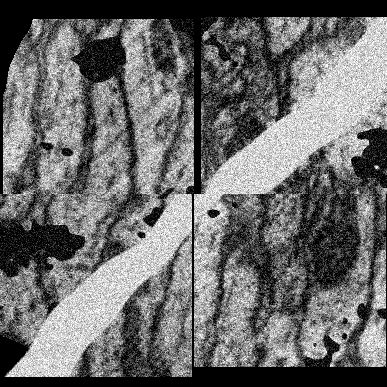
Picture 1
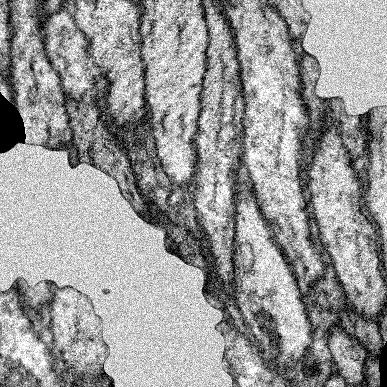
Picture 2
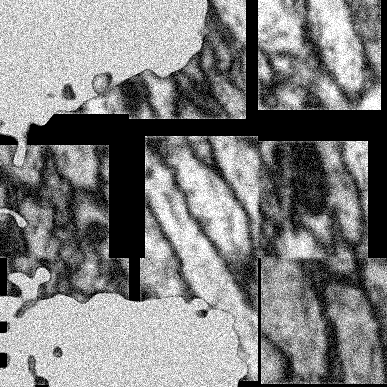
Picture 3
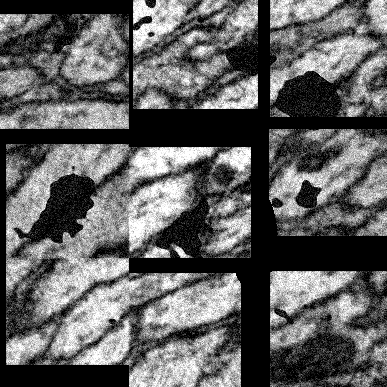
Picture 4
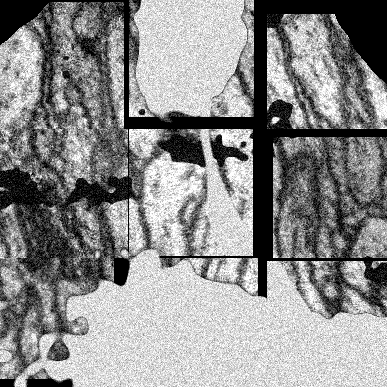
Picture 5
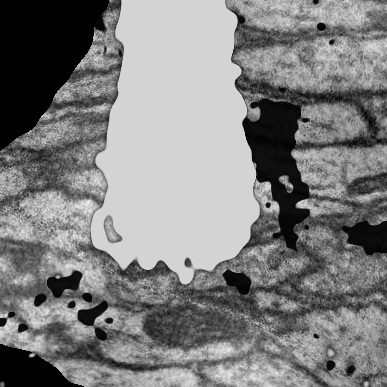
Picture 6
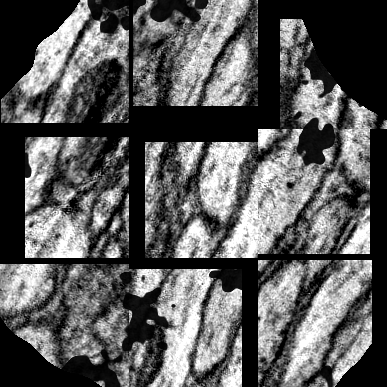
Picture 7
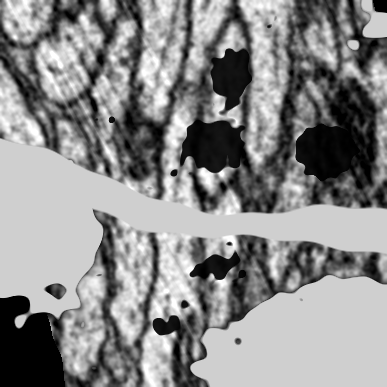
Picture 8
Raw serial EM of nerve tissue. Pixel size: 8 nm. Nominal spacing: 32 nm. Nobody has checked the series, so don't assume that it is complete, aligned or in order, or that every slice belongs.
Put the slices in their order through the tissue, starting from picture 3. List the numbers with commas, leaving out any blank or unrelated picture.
3, 4, 5, 8, 7, 6, 1, 2

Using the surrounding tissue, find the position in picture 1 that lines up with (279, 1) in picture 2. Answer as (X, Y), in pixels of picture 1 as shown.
(37, 307)

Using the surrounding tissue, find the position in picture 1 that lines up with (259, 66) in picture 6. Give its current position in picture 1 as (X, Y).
(61, 163)

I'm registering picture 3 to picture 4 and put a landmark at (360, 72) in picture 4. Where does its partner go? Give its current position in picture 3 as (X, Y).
(324, 83)

